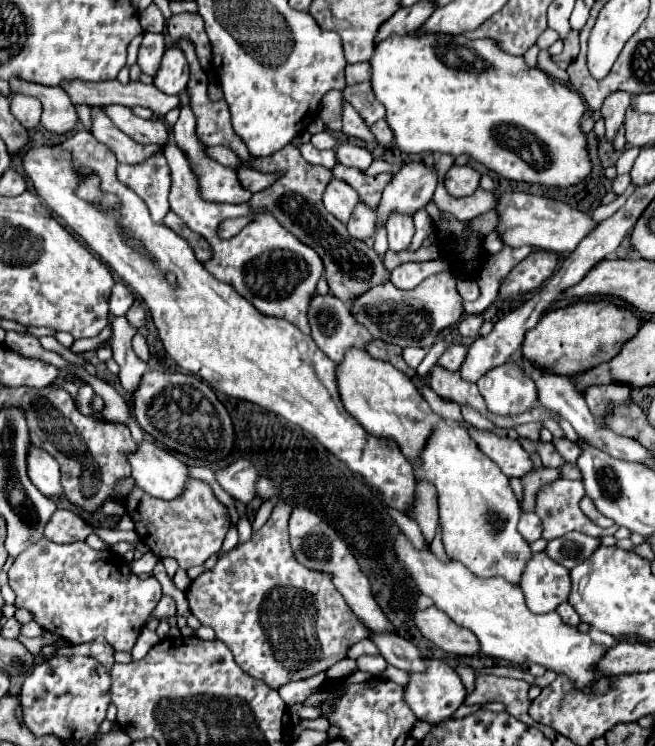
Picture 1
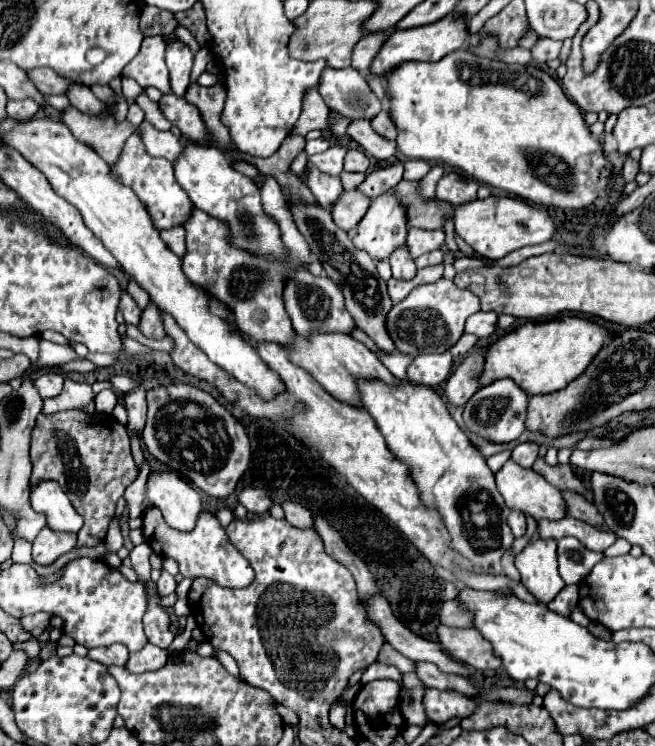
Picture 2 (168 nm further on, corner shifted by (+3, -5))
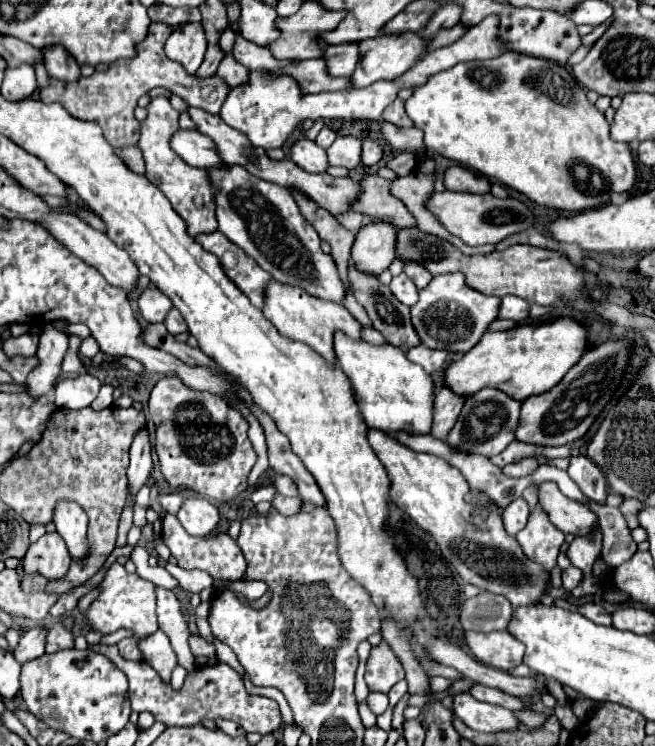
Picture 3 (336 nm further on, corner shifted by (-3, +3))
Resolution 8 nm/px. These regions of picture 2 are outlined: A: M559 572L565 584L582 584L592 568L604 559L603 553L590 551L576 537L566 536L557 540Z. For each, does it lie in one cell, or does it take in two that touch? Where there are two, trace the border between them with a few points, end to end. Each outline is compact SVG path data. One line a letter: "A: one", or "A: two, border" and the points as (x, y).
A: one

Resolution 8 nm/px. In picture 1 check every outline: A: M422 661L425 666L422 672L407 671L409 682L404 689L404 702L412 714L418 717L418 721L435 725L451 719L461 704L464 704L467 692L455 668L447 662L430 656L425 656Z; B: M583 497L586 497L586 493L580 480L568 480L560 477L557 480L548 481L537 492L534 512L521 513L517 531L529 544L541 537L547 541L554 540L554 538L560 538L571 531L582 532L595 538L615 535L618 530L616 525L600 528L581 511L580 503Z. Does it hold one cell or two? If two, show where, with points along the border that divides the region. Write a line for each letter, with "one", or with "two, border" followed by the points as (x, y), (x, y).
A: one
B: two, border (534, 511), (542, 523), (542, 536)

